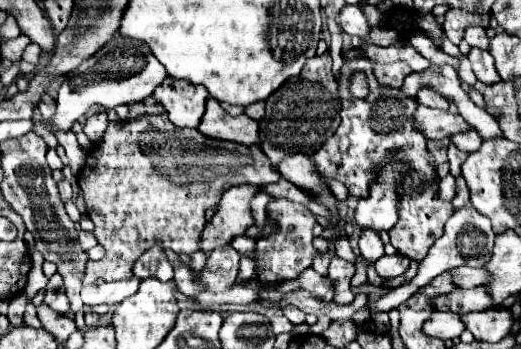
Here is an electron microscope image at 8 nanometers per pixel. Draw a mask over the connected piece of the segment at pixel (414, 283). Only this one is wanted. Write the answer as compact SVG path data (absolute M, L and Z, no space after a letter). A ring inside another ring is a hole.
M466 203L464 207L460 207L458 211L454 211L454 215L448 219L446 227L444 227L444 235L430 247L428 255L418 263L418 273L402 283L400 287L392 289L390 293L382 295L378 301L368 301L368 307L370 307L370 313L372 317L376 313L382 313L382 311L392 311L396 307L400 307L410 295L414 295L420 287L428 285L434 277L438 277L440 273L448 271L448 269L454 269L454 267L460 267L460 265L470 265L470 267L482 267L486 261L488 261L488 255L492 253L492 247L494 247L494 231L492 231L492 225L488 223L488 219L484 219L484 215L480 215L472 203Z

